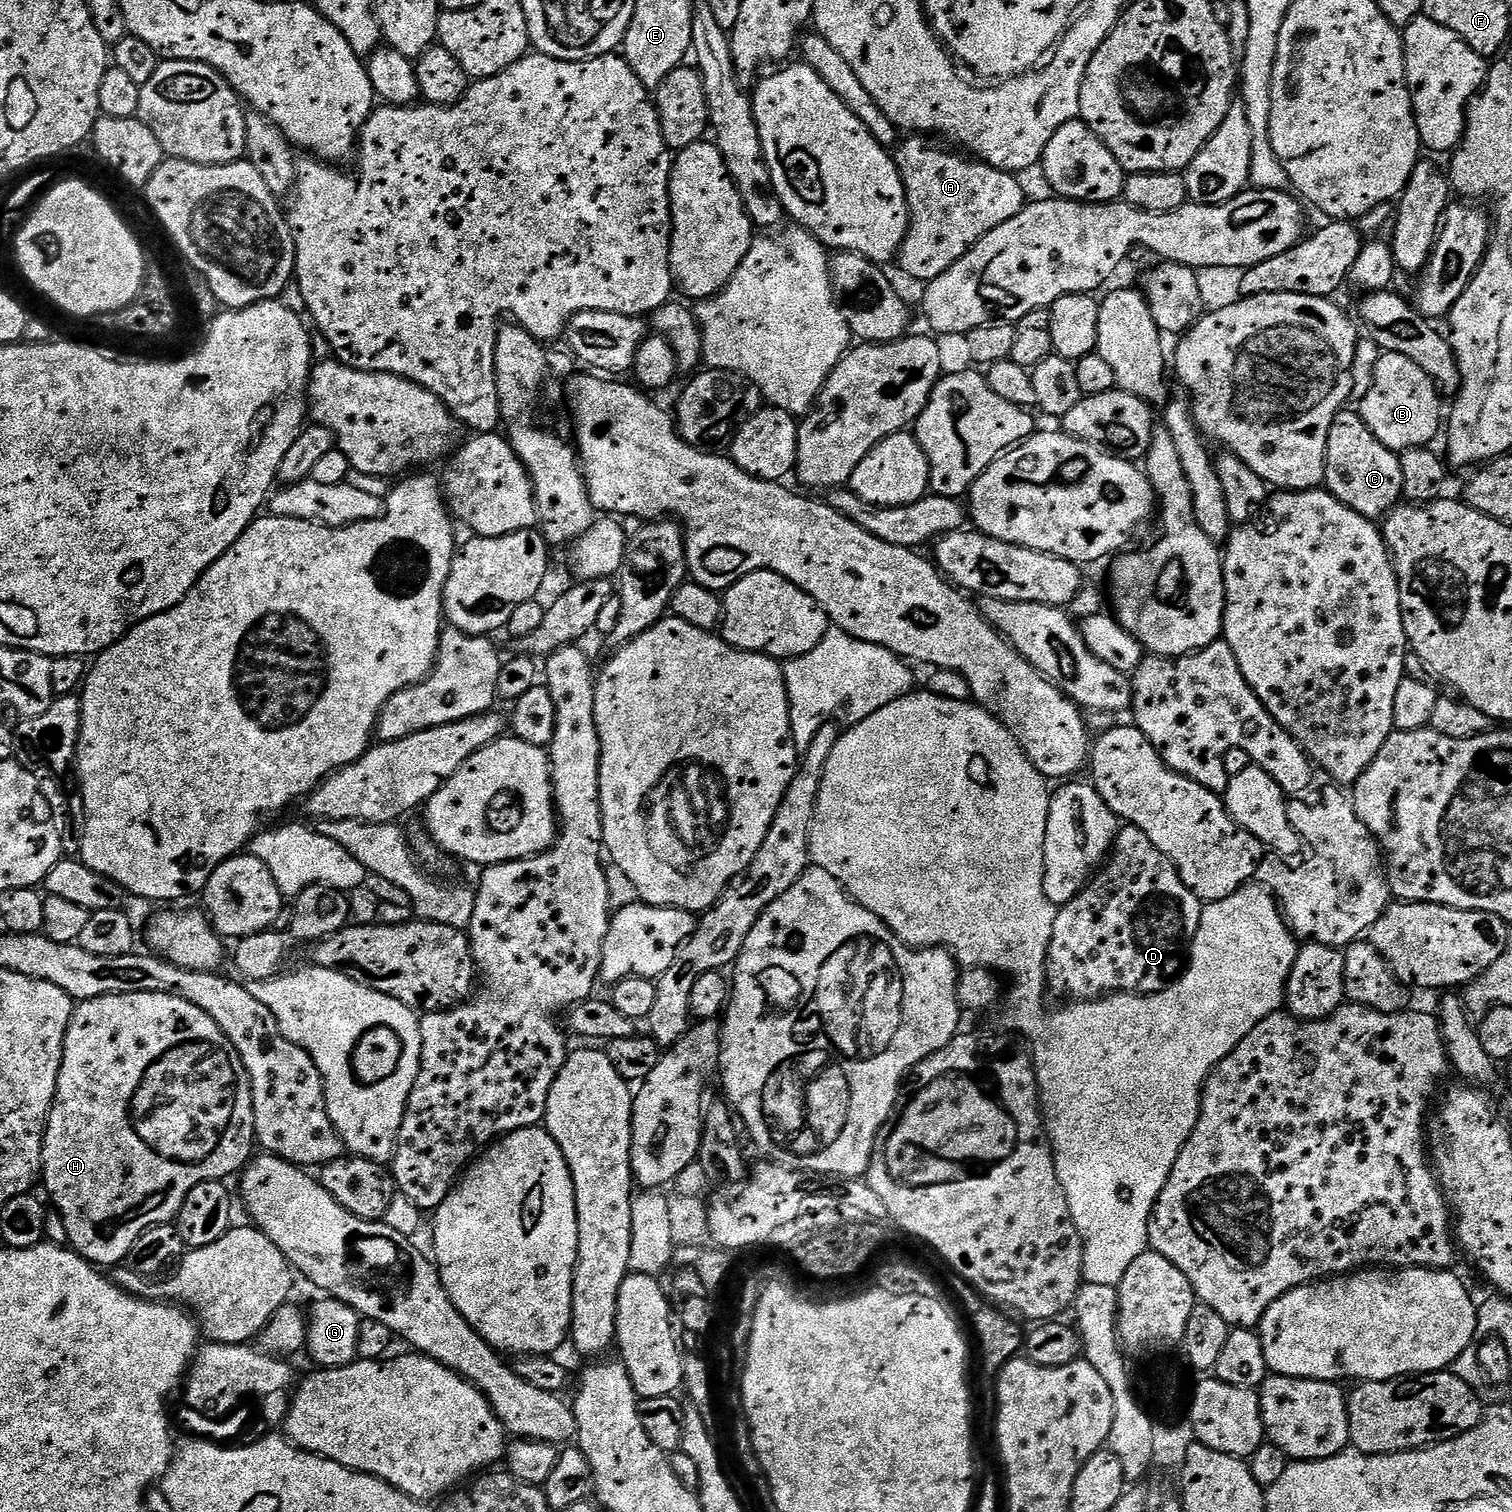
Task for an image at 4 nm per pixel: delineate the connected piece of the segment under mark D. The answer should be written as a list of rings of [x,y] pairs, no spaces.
[[[1131,826],[1119,829],[1110,859],[1089,880],[1088,885],[1069,904],[1063,905],[1054,918],[1054,934],[1044,965],[1051,995],[1094,1000],[1117,992],[1147,994],[1160,992],[1181,975],[1186,953],[1198,934],[1204,904],[1176,873],[1176,865],[1142,834]]]

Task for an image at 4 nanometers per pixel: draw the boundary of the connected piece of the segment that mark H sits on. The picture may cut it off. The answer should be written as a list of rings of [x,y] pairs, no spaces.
[[[114,994],[75,1005],[72,1020],[64,1035],[64,1057],[56,1083],[56,1099],[44,1131],[42,1165],[42,1184],[48,1187],[48,1192],[56,1203],[53,1204],[55,1211],[66,1222],[68,1244],[73,1252],[97,1266],[123,1265],[134,1242],[138,1242],[147,1228],[175,1221],[186,1202],[186,1194],[190,1194],[194,1186],[204,1180],[224,1182],[229,1179],[227,1176],[235,1177],[253,1159],[255,1139],[252,1083],[246,1074],[246,1066],[242,1066],[238,1050],[230,1042],[230,1038],[222,1034],[218,1022],[214,1022],[210,1014],[198,1010],[198,1006],[190,1002],[182,1002],[182,998],[170,998],[170,994]]]

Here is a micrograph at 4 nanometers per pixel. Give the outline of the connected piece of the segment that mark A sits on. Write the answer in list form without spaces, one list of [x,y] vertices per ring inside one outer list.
[[[920,134],[909,135],[909,140],[901,139],[894,152],[894,159],[902,186],[908,199],[908,233],[900,247],[898,265],[908,276],[927,282],[938,278],[938,274],[946,274],[958,258],[962,258],[976,243],[994,226],[1002,226],[1002,222],[1010,222],[1014,214],[1024,209],[1026,197],[1024,188],[1017,177],[1010,172],[1004,172],[999,166],[985,164],[975,158],[963,160],[952,152],[943,152],[931,144],[931,139]]]

